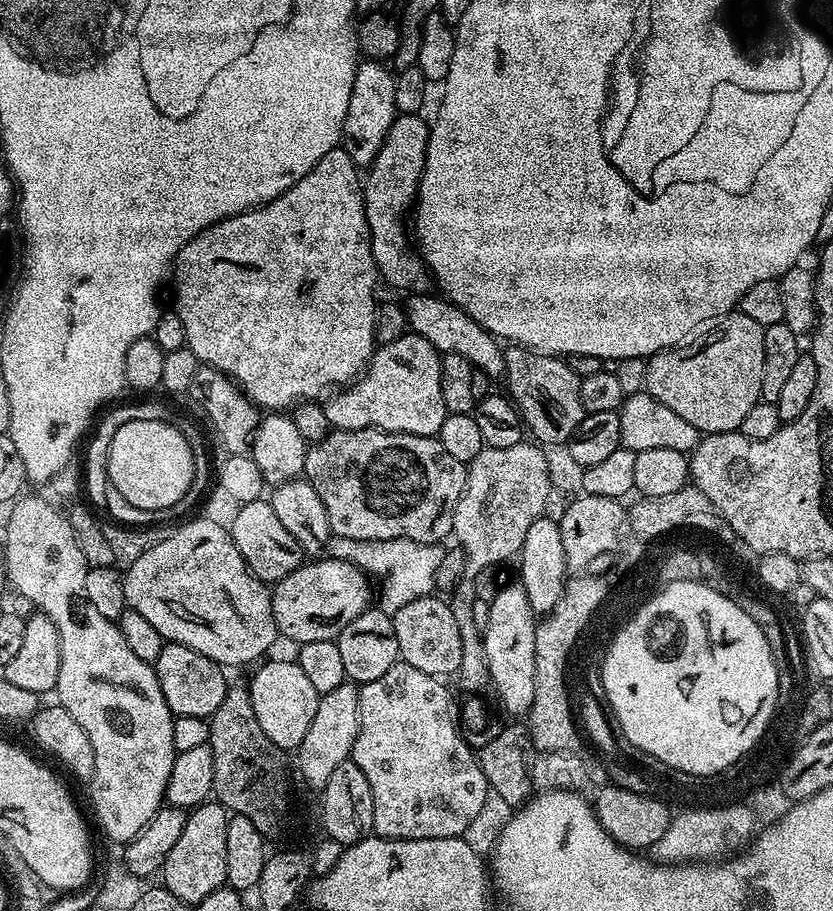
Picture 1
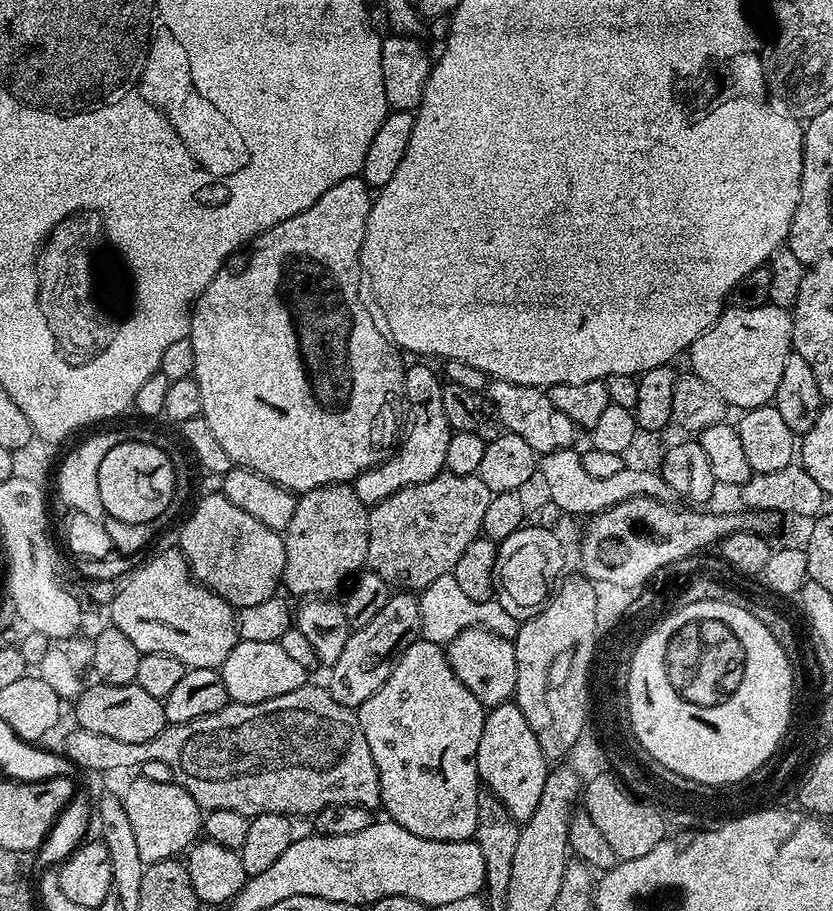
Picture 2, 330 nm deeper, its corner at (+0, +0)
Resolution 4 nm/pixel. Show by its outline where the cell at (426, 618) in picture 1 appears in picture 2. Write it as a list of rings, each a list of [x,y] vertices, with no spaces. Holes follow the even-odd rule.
[[[467,628],[458,633],[446,646],[448,661],[454,674],[478,698],[486,710],[509,703],[515,697],[518,666],[514,658],[514,643],[509,637],[500,636],[490,628]]]

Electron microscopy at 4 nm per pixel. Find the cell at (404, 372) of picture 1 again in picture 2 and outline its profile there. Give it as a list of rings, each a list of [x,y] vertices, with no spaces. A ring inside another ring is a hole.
[[[409,363],[404,370],[403,399],[406,401],[406,412],[412,415],[408,437],[403,437],[402,443],[391,455],[381,460],[379,464],[375,464],[374,467],[367,468],[351,481],[354,494],[358,494],[360,501],[369,506],[382,502],[390,494],[406,486],[418,486],[422,482],[430,482],[430,478],[445,471],[446,450],[450,447],[453,430],[446,422],[446,414],[442,410],[442,380],[437,369],[435,372],[428,365],[431,363],[412,363]]]

